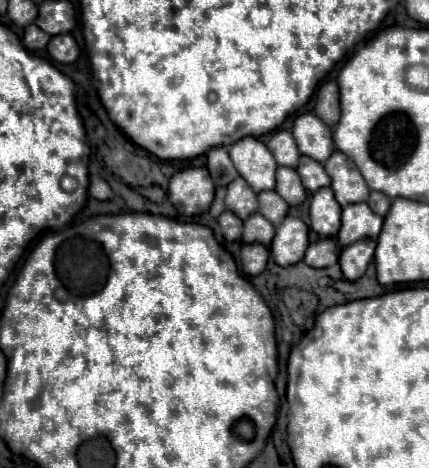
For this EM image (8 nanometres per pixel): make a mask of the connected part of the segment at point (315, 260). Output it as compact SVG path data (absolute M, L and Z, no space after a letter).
M322 238L306 250L304 262L312 268L326 268L338 262L338 254L340 254L338 242L332 238Z

